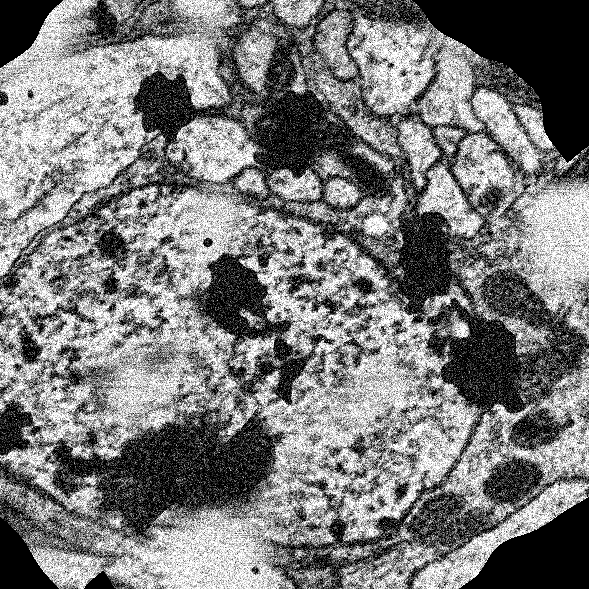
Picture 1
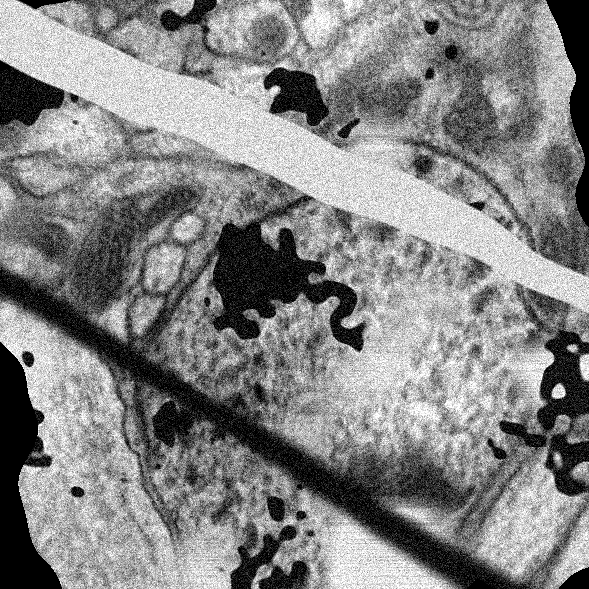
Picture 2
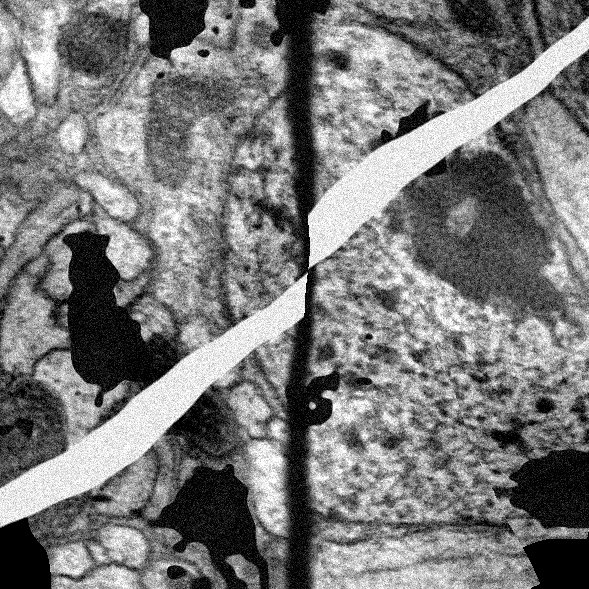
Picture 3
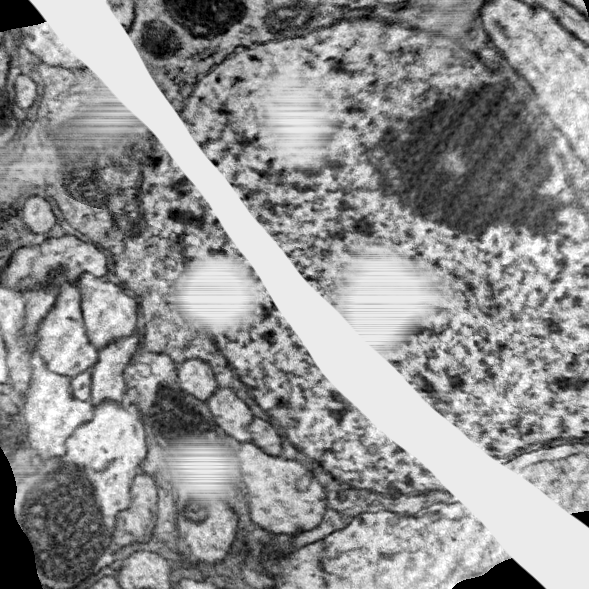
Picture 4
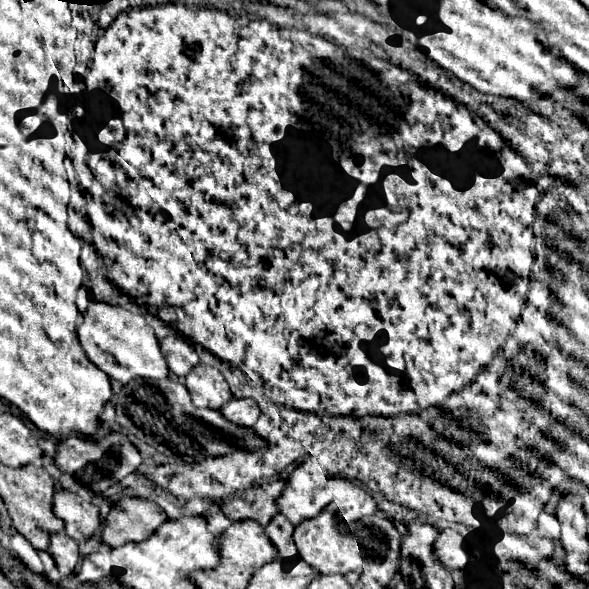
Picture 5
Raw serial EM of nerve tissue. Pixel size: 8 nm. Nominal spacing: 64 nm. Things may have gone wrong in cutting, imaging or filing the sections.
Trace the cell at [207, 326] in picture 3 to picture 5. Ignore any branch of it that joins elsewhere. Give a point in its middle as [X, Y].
[243, 412]

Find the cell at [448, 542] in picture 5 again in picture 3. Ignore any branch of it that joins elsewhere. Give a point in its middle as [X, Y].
[71, 136]

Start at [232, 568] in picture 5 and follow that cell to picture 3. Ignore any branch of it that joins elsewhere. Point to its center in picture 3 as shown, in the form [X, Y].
[29, 328]

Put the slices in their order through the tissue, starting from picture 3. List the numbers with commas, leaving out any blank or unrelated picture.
3, 4, 1, 2, 5

